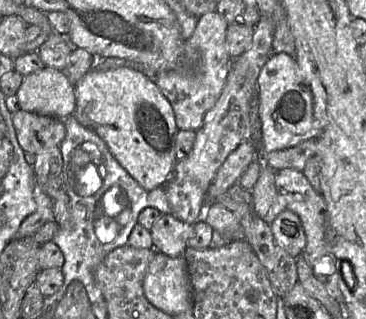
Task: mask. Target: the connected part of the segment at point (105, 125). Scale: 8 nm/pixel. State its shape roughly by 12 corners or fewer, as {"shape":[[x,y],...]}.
{"shape":[[92,68],[74,116],[146,190],[171,177],[178,127],[154,78]]}

